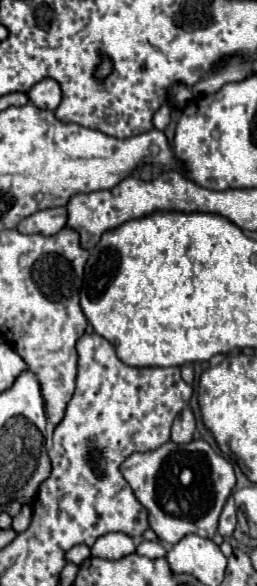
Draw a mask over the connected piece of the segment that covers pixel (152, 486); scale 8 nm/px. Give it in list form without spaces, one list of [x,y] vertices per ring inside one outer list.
[[[192,440],[188,444],[166,442],[158,450],[136,452],[120,470],[136,498],[150,512],[150,528],[168,544],[176,544],[188,534],[212,538],[224,502],[236,486],[232,464],[216,454],[204,440]]]

